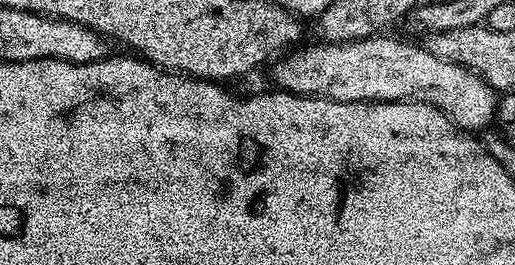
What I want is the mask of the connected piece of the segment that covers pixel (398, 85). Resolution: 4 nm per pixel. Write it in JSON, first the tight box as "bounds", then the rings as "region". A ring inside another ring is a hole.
{"bounds":[273,35,499,131],"region":[[[375,35],[364,37],[361,41],[341,43],[303,44],[287,52],[283,61],[273,62],[274,81],[278,84],[275,86],[295,95],[327,97],[329,101],[419,101],[436,107],[458,128],[467,131],[478,131],[474,129],[482,129],[489,121],[491,124],[495,120],[499,94],[484,79],[480,79],[471,69],[448,63],[444,59],[436,59],[436,55],[432,55],[421,44],[409,45],[406,41],[397,41],[394,37],[386,36]]]}

